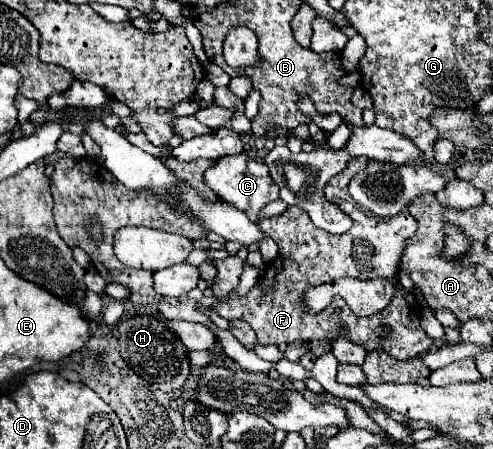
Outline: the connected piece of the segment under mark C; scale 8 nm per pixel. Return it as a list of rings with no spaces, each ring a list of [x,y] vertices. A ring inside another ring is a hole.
[[[245,153],[241,155],[233,155],[233,157],[221,157],[213,167],[209,167],[205,171],[205,183],[217,191],[217,195],[229,203],[235,205],[237,209],[245,211],[247,217],[251,217],[253,221],[259,217],[259,211],[271,203],[279,199],[279,189],[275,185],[275,181],[269,175],[269,167],[265,163],[259,163],[251,157],[247,157]]]

